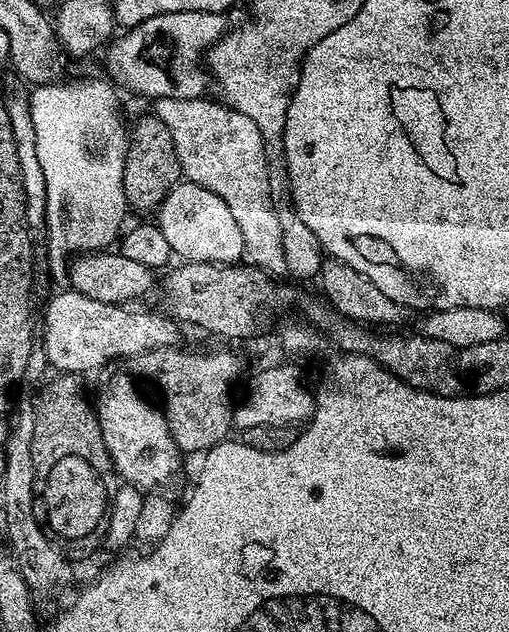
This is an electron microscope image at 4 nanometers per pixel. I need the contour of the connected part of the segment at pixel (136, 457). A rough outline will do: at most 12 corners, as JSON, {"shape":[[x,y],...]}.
{"shape":[[129,381],[95,412],[116,476],[165,485],[183,454],[164,412]]}

